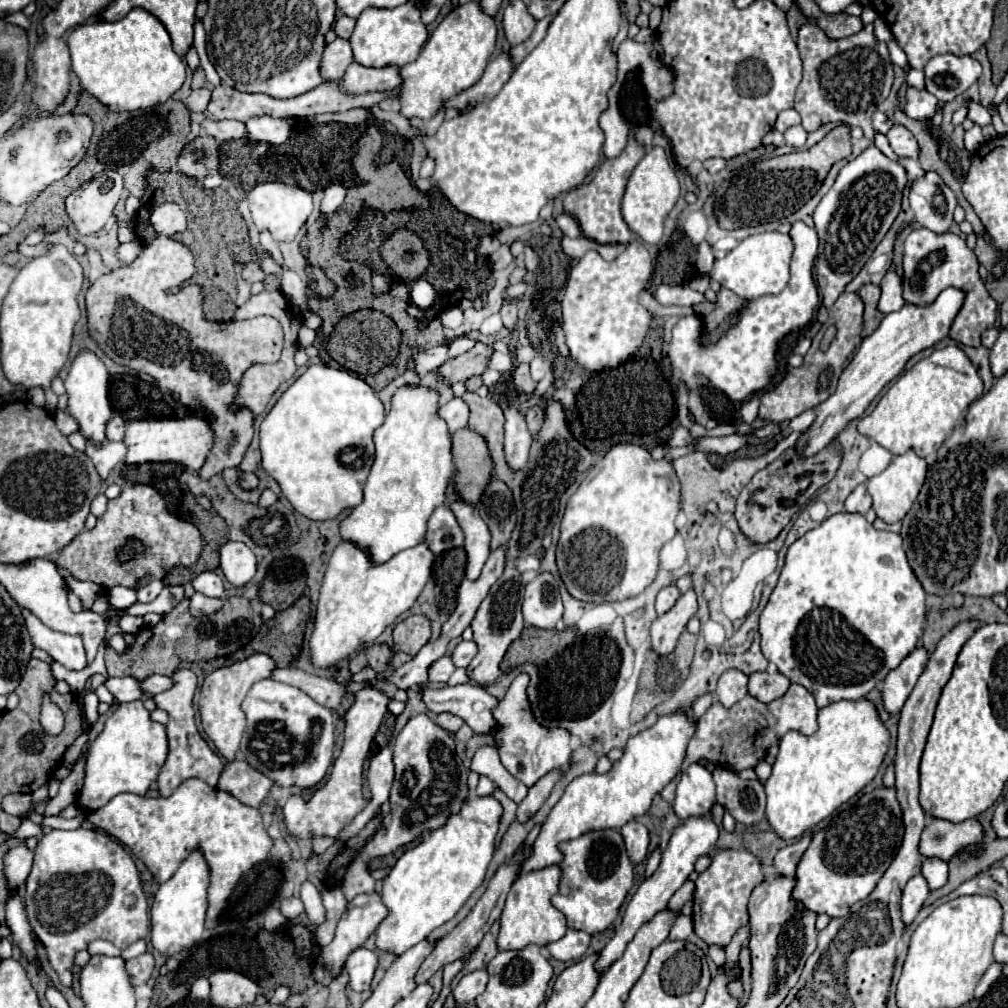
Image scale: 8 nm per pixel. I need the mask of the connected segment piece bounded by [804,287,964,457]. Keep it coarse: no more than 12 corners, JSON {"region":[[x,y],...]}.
{"region":[[964,293],[888,313],[806,431],[824,449],[904,369],[946,337]]}

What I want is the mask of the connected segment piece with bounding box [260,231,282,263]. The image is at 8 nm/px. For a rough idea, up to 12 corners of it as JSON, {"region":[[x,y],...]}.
{"region":[[262,231],[260,245],[272,253],[276,263],[282,263],[278,245],[268,231]]}

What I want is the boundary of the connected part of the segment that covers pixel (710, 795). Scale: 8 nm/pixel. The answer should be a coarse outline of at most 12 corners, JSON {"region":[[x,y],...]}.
{"region":[[692,763],[676,789],[674,811],[706,815],[716,797],[712,773]]}

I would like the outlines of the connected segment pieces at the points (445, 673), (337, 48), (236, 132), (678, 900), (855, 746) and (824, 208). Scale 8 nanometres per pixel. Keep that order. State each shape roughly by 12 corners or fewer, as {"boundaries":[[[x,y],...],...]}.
{"boundaries":[[[450,655],[430,667],[430,681],[448,681],[454,673]],[[336,37],[326,45],[320,73],[344,77],[354,63],[350,41]],[[208,121],[204,131],[218,143],[246,137],[242,121]],[[686,881],[670,899],[668,909],[680,911],[692,901],[694,881]],[[868,699],[788,731],[766,817],[796,839],[862,791],[890,745]],[[878,147],[814,211],[830,309],[900,213],[906,169]]]}

